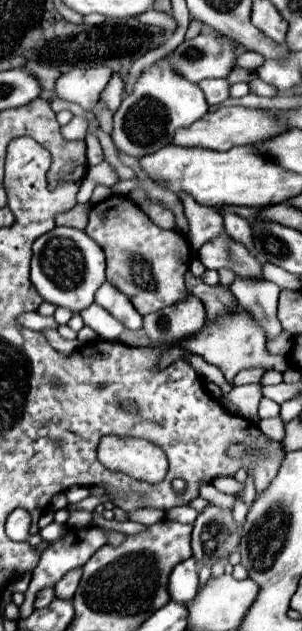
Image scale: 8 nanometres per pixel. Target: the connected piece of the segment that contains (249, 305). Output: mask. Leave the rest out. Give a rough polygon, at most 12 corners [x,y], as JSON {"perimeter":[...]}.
{"perimeter":[[236,278],[230,290],[268,340],[282,332],[274,282]]}

